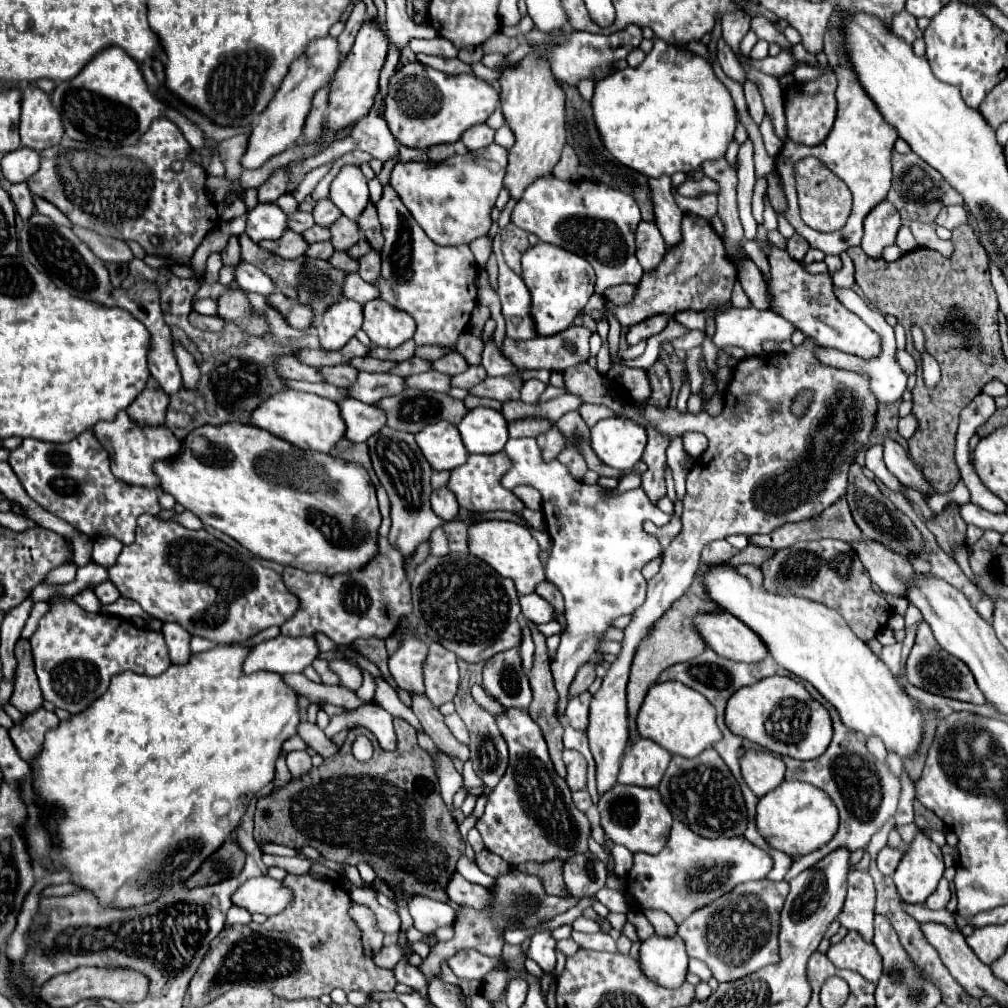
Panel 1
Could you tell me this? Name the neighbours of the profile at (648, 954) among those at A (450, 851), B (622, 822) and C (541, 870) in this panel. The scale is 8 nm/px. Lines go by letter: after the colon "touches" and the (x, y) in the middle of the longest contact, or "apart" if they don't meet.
A: apart
B: apart
C: apart

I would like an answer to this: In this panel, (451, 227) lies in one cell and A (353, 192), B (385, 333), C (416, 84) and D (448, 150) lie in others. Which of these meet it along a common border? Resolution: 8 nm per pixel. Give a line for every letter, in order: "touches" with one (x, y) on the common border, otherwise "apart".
A: apart
B: apart
C: touches (470, 127)
D: touches (456, 154)

